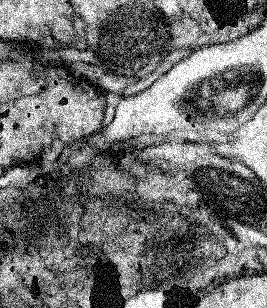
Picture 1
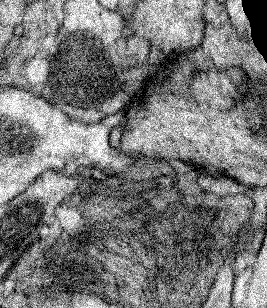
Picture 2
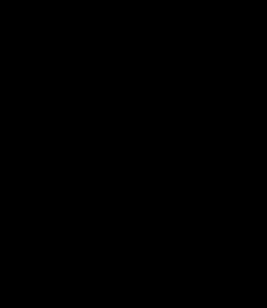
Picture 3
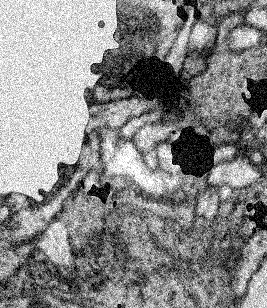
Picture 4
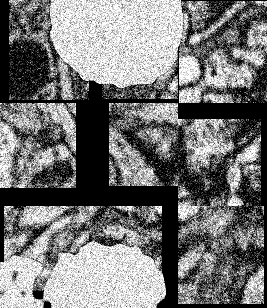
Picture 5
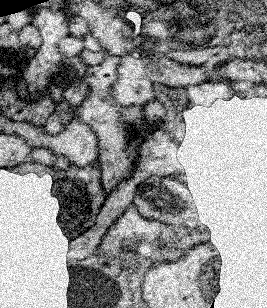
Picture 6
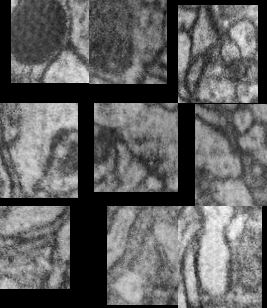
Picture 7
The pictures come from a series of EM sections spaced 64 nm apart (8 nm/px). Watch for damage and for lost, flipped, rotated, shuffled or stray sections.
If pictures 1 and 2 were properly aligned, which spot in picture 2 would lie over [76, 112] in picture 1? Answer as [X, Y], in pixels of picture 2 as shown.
[148, 128]

